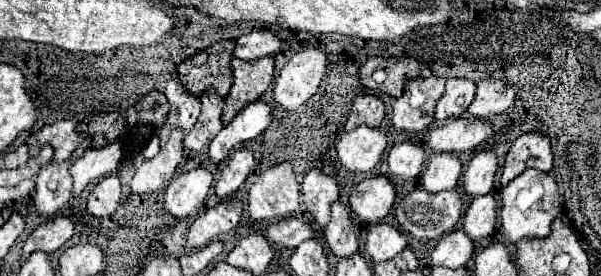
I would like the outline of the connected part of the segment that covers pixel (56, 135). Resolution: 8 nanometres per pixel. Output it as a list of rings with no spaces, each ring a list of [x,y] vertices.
[[[62,120],[62,122],[56,122],[52,126],[42,128],[36,134],[36,138],[42,144],[50,144],[54,148],[52,162],[66,160],[80,146],[80,142],[82,142],[80,134],[76,132],[76,124],[72,120]]]

